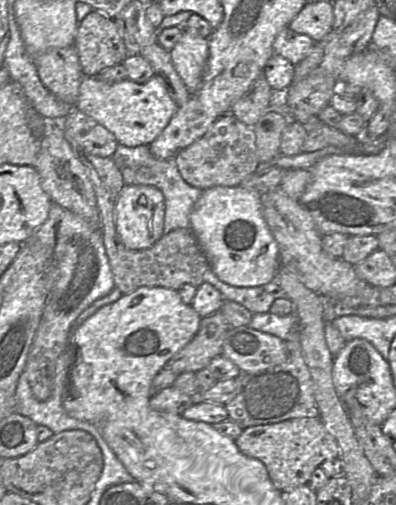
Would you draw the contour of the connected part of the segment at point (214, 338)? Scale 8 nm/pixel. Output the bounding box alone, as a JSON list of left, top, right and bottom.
[164,310,229,375]

